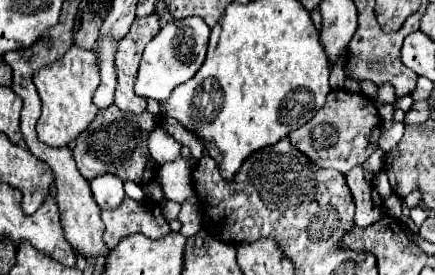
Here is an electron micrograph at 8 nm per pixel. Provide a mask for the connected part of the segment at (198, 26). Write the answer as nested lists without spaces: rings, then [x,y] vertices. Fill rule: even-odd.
[[[200,17],[170,19],[158,31],[158,35],[146,45],[146,49],[142,53],[138,77],[134,83],[134,93],[144,99],[156,99],[160,103],[166,101],[170,97],[172,89],[186,83],[188,79],[192,79],[194,73],[204,63],[208,37],[210,37],[210,27]]]

